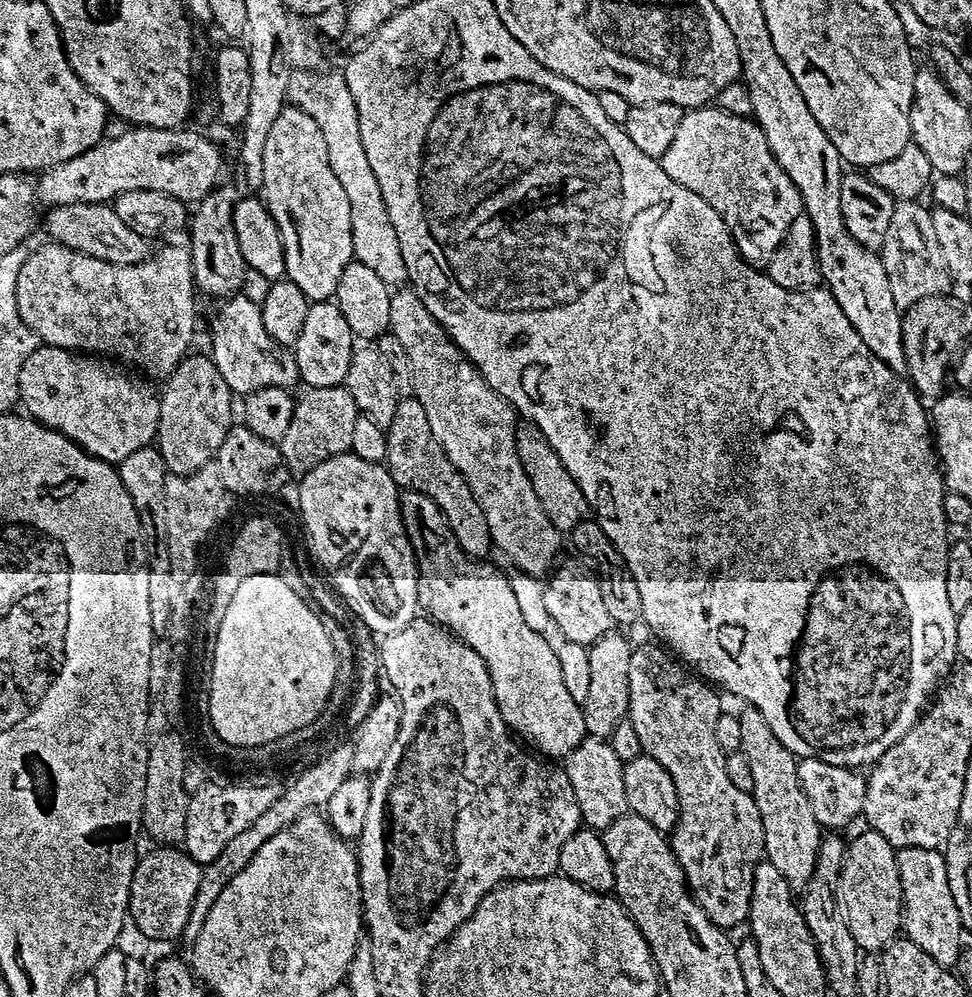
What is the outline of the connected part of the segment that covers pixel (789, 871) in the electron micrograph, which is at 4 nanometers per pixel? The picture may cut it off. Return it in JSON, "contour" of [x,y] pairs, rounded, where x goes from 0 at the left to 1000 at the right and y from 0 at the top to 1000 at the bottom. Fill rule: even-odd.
{"contour":[[[766,708],[761,719],[763,728],[763,748],[773,779],[776,780],[773,792],[776,804],[780,808],[780,816],[784,820],[786,834],[786,859],[809,881],[816,893],[826,892],[837,877],[837,869],[842,861],[846,831],[837,820],[837,812],[833,812],[833,804],[821,784],[819,771],[820,758],[800,740],[796,740],[796,732],[788,728],[784,716],[773,708]]]}

